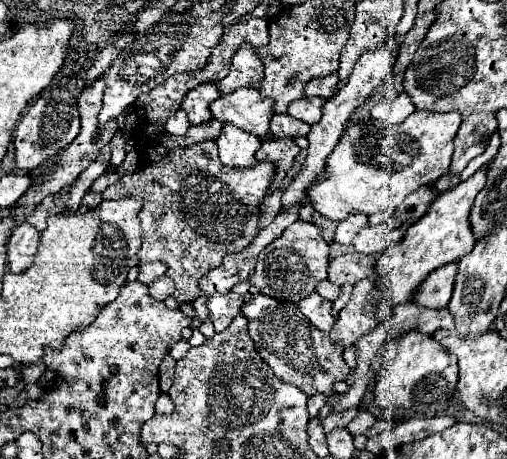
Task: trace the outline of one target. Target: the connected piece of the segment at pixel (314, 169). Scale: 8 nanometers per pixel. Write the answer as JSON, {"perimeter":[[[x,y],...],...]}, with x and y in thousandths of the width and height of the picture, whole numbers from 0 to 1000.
{"perimeter":[[[761,76],[761,85],[753,89],[753,98],[742,98],[742,107],[726,107],[722,115],[714,115],[714,124],[702,133],[698,142],[698,155],[694,163],[686,168],[686,181],[663,198],[663,207],[655,207],[643,229],[639,229],[639,251],[627,268],[615,272],[611,290],[607,290],[607,338],[592,364],[592,373],[580,381],[576,399],[560,412],[560,425],[556,425],[556,460],[580,451],[580,447],[600,447],[604,438],[604,407],[615,403],[615,394],[635,377],[639,368],[639,355],[643,355],[643,342],[655,333],[655,325],[663,320],[671,294],[679,290],[679,277],[690,259],[690,251],[698,246],[702,233],[710,233],[722,211],[750,185],[750,176],[769,159],[773,150],[773,137],[777,137],[777,124],[785,115],[785,81],[781,76]]]}

